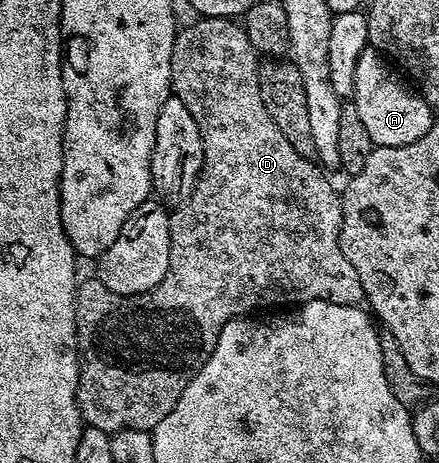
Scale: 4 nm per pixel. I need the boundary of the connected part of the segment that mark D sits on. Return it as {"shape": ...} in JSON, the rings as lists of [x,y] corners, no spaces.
{"shape":[[[199,17],[191,26],[186,26],[177,31],[174,36],[174,47],[172,48],[172,68],[170,69],[170,85],[172,87],[173,97],[184,100],[184,108],[188,108],[188,112],[192,112],[192,116],[196,120],[196,124],[200,128],[200,136],[202,137],[202,170],[198,173],[198,182],[194,185],[192,196],[187,202],[181,203],[171,213],[170,216],[170,259],[168,260],[168,272],[164,272],[164,280],[156,288],[152,288],[143,294],[117,294],[108,288],[104,288],[104,284],[97,280],[79,281],[78,293],[74,295],[74,315],[76,316],[76,332],[78,333],[78,353],[81,358],[81,365],[78,368],[78,411],[82,414],[83,423],[92,428],[100,428],[106,434],[113,436],[117,430],[145,430],[153,431],[156,424],[160,424],[160,420],[164,420],[164,416],[168,416],[168,412],[172,412],[172,408],[176,404],[176,400],[180,400],[180,396],[184,392],[184,388],[188,388],[188,384],[192,380],[192,376],[196,376],[196,372],[200,372],[200,368],[204,368],[206,361],[212,356],[212,348],[216,348],[216,340],[220,336],[220,332],[224,328],[224,324],[228,324],[228,320],[239,316],[246,316],[251,313],[253,306],[286,306],[285,308],[293,307],[295,304],[304,302],[331,302],[332,304],[344,304],[345,306],[358,306],[363,301],[364,295],[362,285],[360,284],[360,276],[356,276],[356,268],[352,268],[352,264],[348,264],[348,256],[344,256],[344,252],[340,248],[340,232],[342,231],[342,199],[339,191],[334,191],[334,186],[325,178],[323,167],[315,164],[311,159],[300,156],[300,152],[296,152],[296,148],[292,148],[292,144],[288,144],[288,136],[284,136],[284,132],[280,132],[280,128],[276,128],[272,116],[268,116],[268,108],[264,108],[264,100],[260,100],[260,88],[258,87],[258,67],[260,65],[259,55],[254,49],[254,45],[248,40],[245,29],[237,21],[228,18],[203,18]]]}

